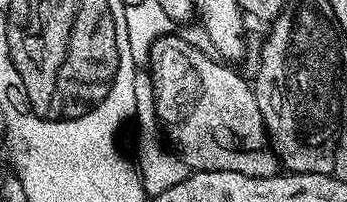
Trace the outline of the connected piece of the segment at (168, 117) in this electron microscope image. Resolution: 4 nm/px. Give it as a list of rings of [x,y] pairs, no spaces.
[[[168,33],[152,44],[157,60],[151,67],[157,117],[172,150],[193,171],[230,171],[247,177],[271,177],[278,174],[279,158],[265,129],[265,118],[257,104],[257,92],[241,75],[216,63],[212,54],[204,55],[193,43]]]

